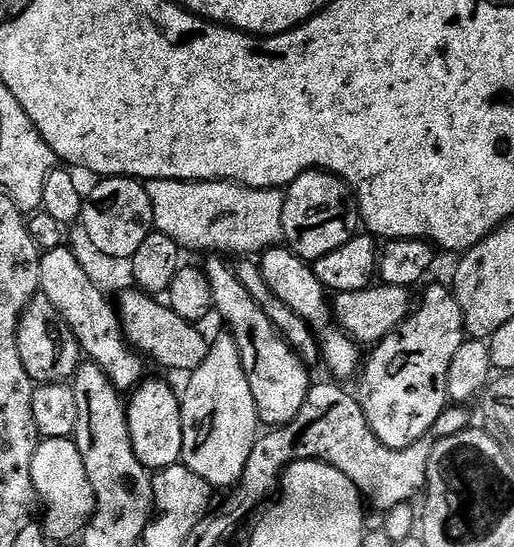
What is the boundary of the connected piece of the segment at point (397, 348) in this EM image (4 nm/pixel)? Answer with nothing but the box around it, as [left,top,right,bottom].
[355,285,466,449]

